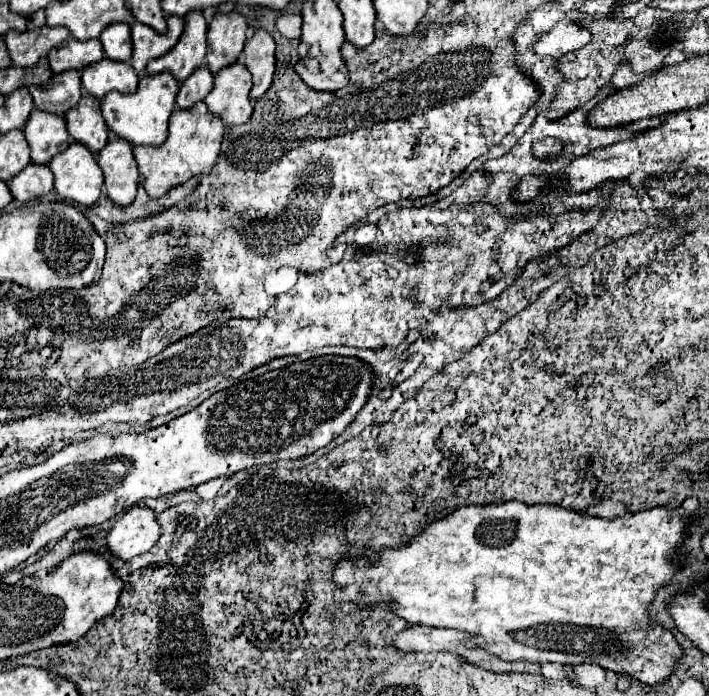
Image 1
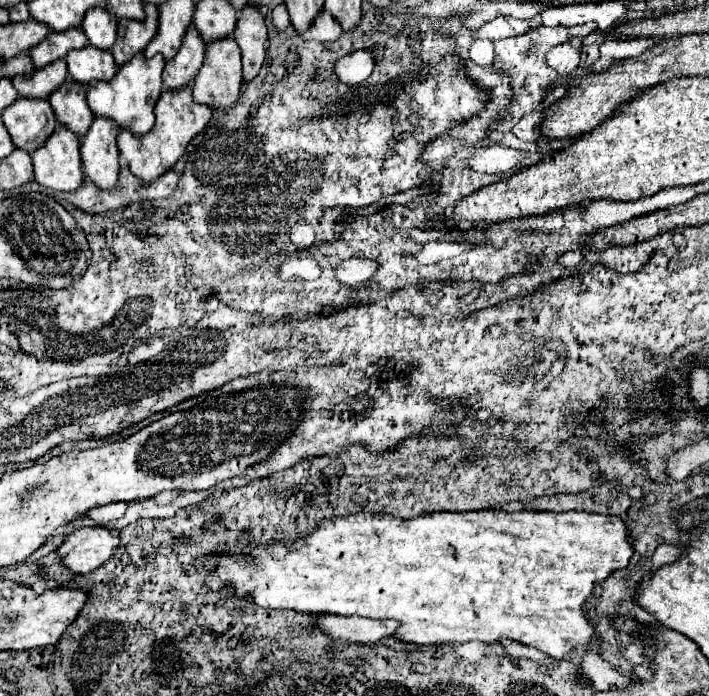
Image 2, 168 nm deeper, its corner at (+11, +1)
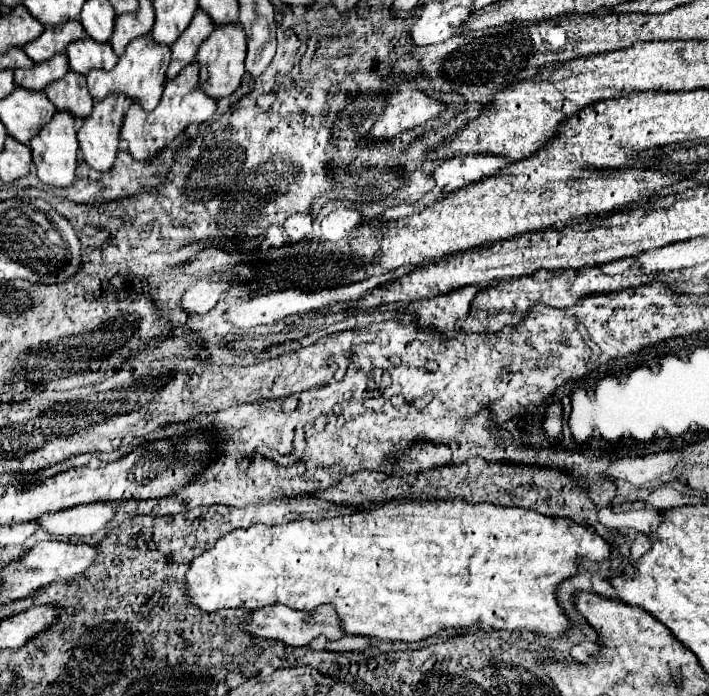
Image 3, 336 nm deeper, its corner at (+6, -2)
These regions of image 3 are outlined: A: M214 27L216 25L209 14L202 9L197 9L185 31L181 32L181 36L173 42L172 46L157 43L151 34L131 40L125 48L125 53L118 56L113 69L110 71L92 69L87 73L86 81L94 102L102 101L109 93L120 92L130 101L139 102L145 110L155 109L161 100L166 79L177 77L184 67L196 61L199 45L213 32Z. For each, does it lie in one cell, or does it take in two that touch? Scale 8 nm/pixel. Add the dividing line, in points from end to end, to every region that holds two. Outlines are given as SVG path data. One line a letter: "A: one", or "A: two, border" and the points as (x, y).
A: two, border (170, 46), (170, 59), (165, 71), (166, 78)

